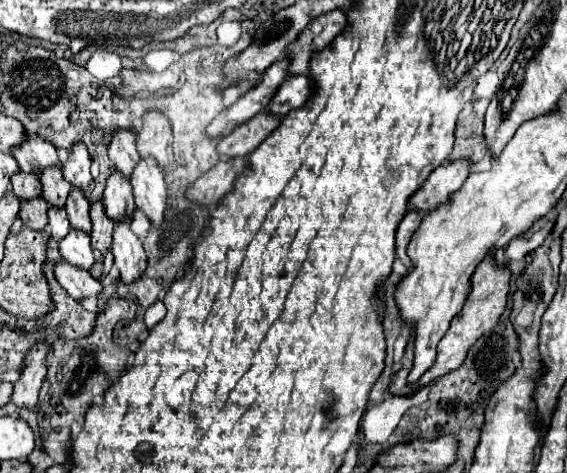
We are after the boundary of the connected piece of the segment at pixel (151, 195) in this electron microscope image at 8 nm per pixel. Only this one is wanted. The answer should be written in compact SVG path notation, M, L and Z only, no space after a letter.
M152 157L140 159L130 177L130 183L134 187L136 209L142 211L156 229L160 229L160 225L164 223L168 203L166 203L166 181L156 161L152 161Z

